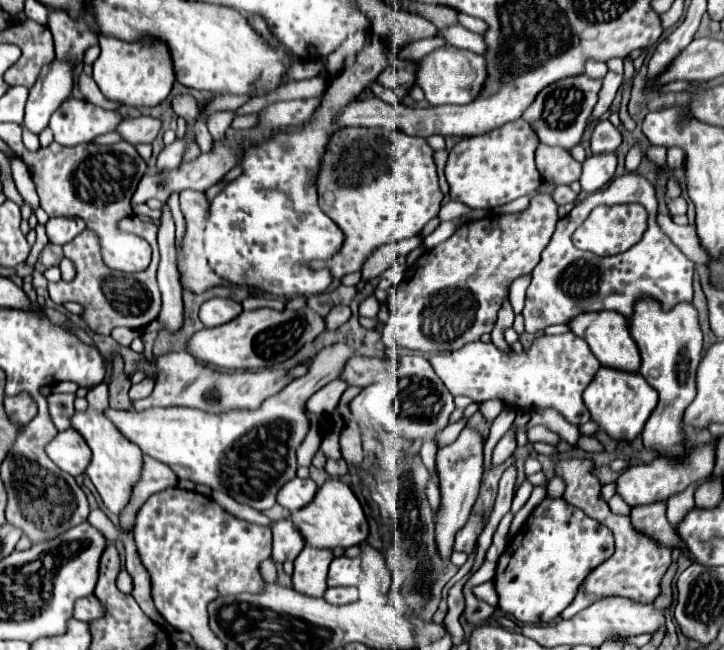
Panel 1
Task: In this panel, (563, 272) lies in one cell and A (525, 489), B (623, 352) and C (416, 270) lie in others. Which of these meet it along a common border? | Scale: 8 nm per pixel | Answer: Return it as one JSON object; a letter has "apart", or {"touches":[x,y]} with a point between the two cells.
{"A":"apart","B":{"touches":[600,311]},"C":{"touches":[546,245]}}

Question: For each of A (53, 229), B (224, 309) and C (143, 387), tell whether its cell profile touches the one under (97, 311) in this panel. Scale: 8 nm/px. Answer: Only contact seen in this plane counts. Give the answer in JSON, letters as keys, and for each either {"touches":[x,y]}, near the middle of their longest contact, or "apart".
{"A":{"touches":[74,238]},"B":"apart","C":"apart"}

